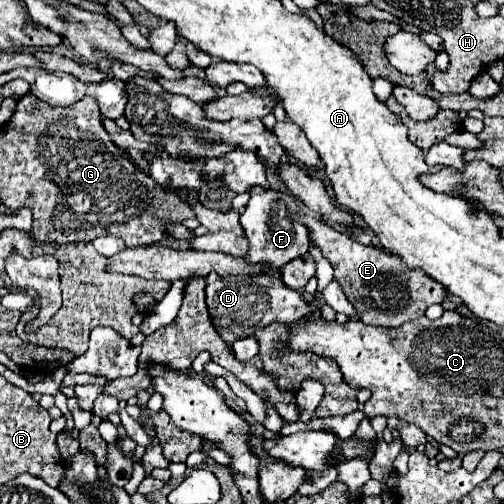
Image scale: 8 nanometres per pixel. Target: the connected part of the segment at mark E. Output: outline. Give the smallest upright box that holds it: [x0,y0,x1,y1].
[300,210,446,328]

